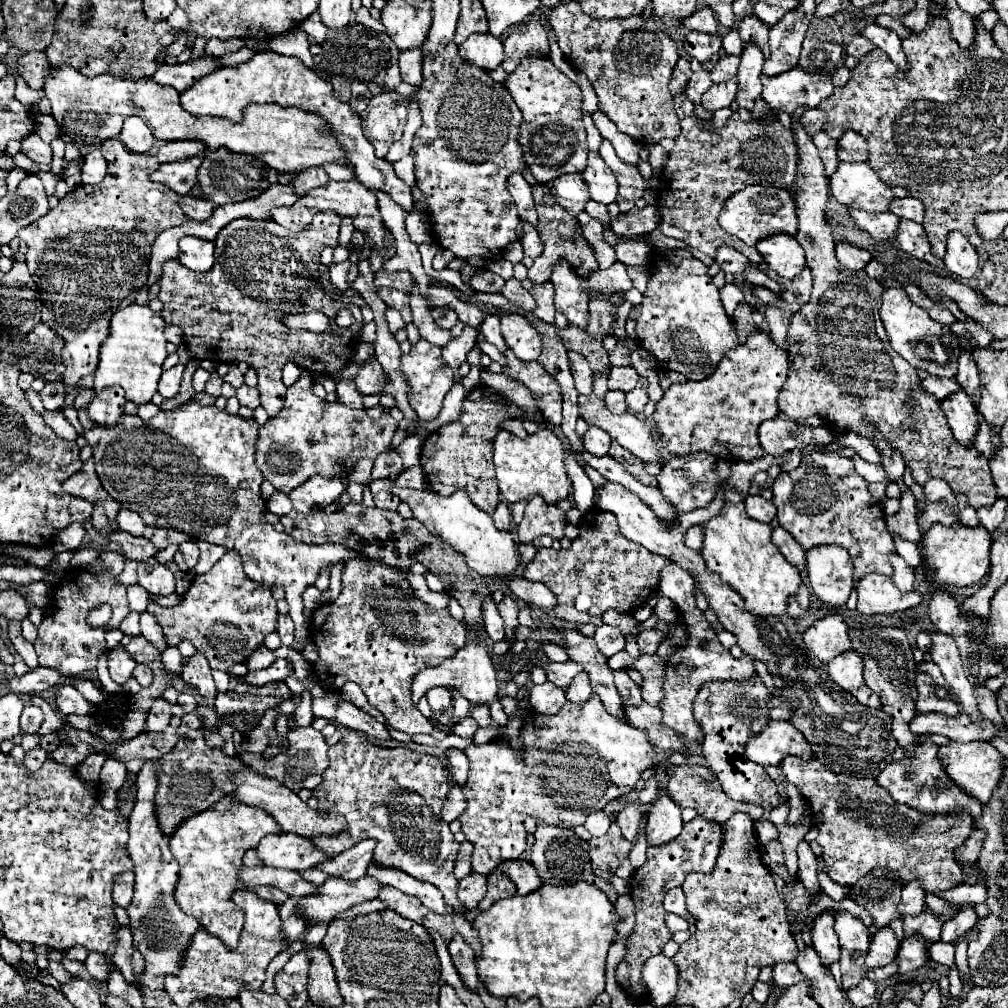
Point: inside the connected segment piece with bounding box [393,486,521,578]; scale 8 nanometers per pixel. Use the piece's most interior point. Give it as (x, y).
(492, 553)

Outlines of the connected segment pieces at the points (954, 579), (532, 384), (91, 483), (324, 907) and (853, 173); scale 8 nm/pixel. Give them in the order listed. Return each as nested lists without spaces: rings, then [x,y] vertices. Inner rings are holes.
[[[961,522],[953,526],[933,524],[917,544],[921,552],[921,566],[927,582],[943,588],[967,588],[977,584],[989,572],[989,548],[991,534],[985,528],[967,528]]]
[[[507,348],[505,352],[507,364],[503,366],[503,374],[525,384],[535,398],[537,410],[547,418],[551,424],[561,424],[561,388],[557,380],[545,372],[545,368],[539,362],[523,362],[513,356],[513,352]]]
[[[93,460],[85,462],[81,472],[77,472],[75,476],[71,476],[69,480],[63,482],[63,488],[65,492],[73,494],[73,496],[79,496],[79,498],[85,498],[93,504],[103,504],[105,506],[105,512],[107,512],[107,518],[111,520],[113,528],[117,528],[117,512],[121,510],[121,504],[115,502],[107,492],[105,488],[101,486],[99,478],[97,478],[97,472],[93,468]]]
[[[331,876],[321,886],[317,886],[315,894],[301,896],[297,900],[299,910],[307,918],[307,922],[321,924],[331,922],[337,914],[353,908],[355,904],[377,898],[377,890],[379,882],[371,876],[363,876],[353,882]]]
[[[839,162],[829,184],[841,204],[865,212],[885,212],[895,198],[893,188],[885,184],[867,162]]]

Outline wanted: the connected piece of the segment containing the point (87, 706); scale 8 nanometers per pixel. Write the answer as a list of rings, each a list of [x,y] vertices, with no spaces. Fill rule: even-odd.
[[[65,684],[57,690],[57,708],[61,714],[93,714],[93,704],[85,700],[79,690],[71,684]]]

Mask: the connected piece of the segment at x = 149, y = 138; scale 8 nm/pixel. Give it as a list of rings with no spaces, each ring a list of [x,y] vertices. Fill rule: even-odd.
[[[125,122],[123,130],[119,134],[119,140],[131,150],[131,152],[149,152],[153,148],[155,136],[151,134],[147,124],[137,124],[137,122]]]

